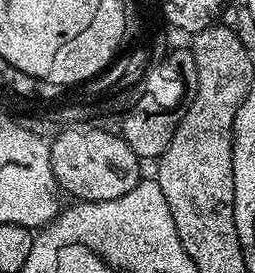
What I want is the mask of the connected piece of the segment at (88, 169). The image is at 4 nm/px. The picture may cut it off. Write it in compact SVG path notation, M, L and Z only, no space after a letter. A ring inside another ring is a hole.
M65 127L49 145L49 158L58 186L77 201L106 201L127 195L143 179L142 162L116 132L93 127Z

